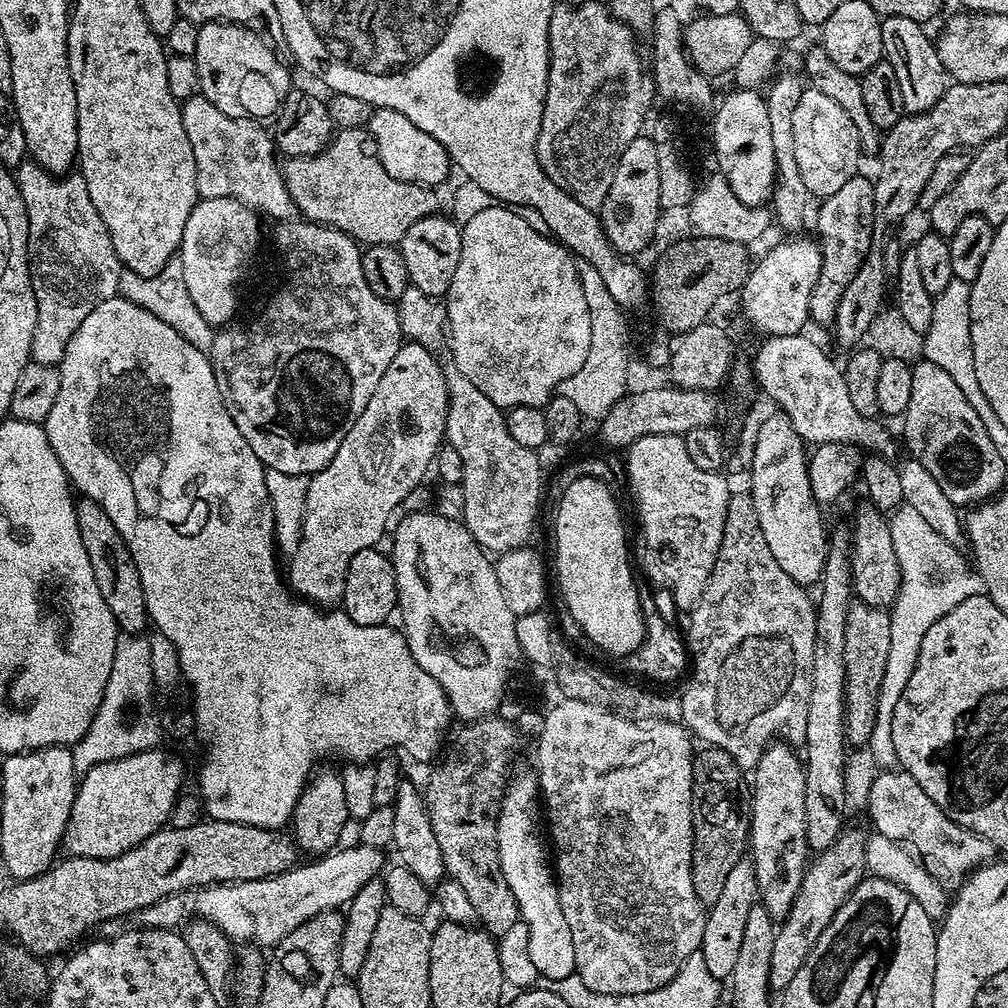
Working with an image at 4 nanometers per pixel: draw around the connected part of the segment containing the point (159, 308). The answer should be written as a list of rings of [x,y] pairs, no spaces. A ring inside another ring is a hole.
[[[174,258],[166,262],[162,271],[153,276],[121,271],[119,295],[142,306],[142,310],[150,310],[150,314],[154,314],[154,318],[162,318],[166,326],[174,326],[174,330],[178,330],[178,334],[182,334],[182,338],[186,338],[190,346],[198,346],[198,350],[211,353],[214,328],[206,322],[206,318],[202,318],[202,314],[198,314],[198,306],[194,306],[194,301],[190,299],[190,290],[186,290],[186,278],[182,278],[180,259]]]

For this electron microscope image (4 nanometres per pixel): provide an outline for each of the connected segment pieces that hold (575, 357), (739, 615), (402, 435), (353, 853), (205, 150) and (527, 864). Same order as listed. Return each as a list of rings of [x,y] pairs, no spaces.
[[[493,206],[479,211],[474,218],[462,224],[460,233],[462,258],[458,258],[458,270],[454,270],[454,282],[450,282],[450,290],[446,297],[448,309],[446,332],[450,337],[450,352],[452,348],[451,363],[455,364],[459,372],[466,374],[466,378],[470,378],[470,382],[474,382],[474,386],[478,386],[478,390],[482,390],[482,394],[486,394],[486,398],[490,398],[490,402],[497,404],[501,410],[518,406],[531,408],[544,406],[551,400],[560,383],[581,370],[582,364],[586,361],[586,354],[590,351],[590,315],[586,308],[582,282],[572,261],[573,254],[551,235],[534,230],[516,210],[508,206]]]
[[[733,491],[728,498],[726,506],[726,526],[722,534],[722,546],[716,555],[714,570],[710,570],[710,582],[706,582],[706,590],[702,590],[702,598],[698,606],[692,609],[688,620],[688,632],[686,628],[686,643],[690,653],[690,675],[687,677],[688,685],[685,686],[684,692],[679,693],[681,700],[682,714],[680,720],[685,728],[692,733],[697,741],[705,745],[721,748],[734,758],[734,762],[742,770],[755,770],[762,754],[767,750],[768,745],[783,741],[785,744],[800,746],[806,740],[806,722],[807,706],[810,704],[811,684],[812,684],[812,663],[814,662],[814,644],[815,644],[815,624],[817,605],[813,597],[808,597],[809,589],[803,584],[794,582],[782,566],[778,566],[778,558],[774,558],[766,537],[762,535],[762,526],[758,526],[758,510],[754,510],[754,498],[751,491],[744,492]]]
[[[401,343],[398,354],[394,354],[394,362],[390,362],[386,374],[382,374],[382,382],[378,382],[374,394],[370,394],[370,402],[366,402],[366,410],[362,410],[362,414],[358,414],[358,422],[354,422],[354,426],[350,426],[350,434],[346,434],[346,438],[342,438],[342,446],[338,446],[338,454],[334,454],[334,458],[330,458],[330,462],[322,471],[316,472],[310,477],[305,496],[305,514],[304,525],[301,528],[301,541],[298,542],[297,552],[290,557],[292,565],[289,566],[288,572],[286,568],[286,580],[295,595],[317,606],[339,605],[344,599],[346,570],[350,566],[350,558],[354,558],[354,554],[358,554],[358,550],[377,547],[381,543],[379,540],[383,536],[385,539],[386,533],[397,515],[396,507],[398,510],[403,505],[406,496],[412,490],[421,487],[425,483],[424,475],[430,472],[436,458],[436,451],[440,449],[441,444],[445,443],[446,440],[444,427],[446,426],[446,414],[448,413],[448,387],[446,386],[446,378],[444,377],[441,361],[438,362],[436,360],[439,359],[433,352],[426,350],[421,344]]]
[[[357,843],[355,847],[341,847],[307,861],[308,864],[298,864],[290,871],[267,876],[265,879],[205,885],[202,888],[176,892],[140,911],[139,923],[148,928],[175,929],[191,918],[198,917],[219,927],[234,942],[246,938],[248,942],[254,941],[266,948],[273,947],[314,914],[347,905],[358,889],[383,871],[385,853],[381,849],[361,843]]]
[[[195,94],[180,104],[182,126],[186,126],[186,138],[190,138],[190,150],[194,150],[194,166],[196,167],[196,195],[200,200],[210,198],[234,198],[241,200],[259,210],[265,217],[273,216],[273,221],[283,222],[297,215],[296,203],[290,198],[288,187],[284,185],[284,174],[281,165],[276,165],[278,149],[271,131],[263,128],[263,123],[243,116],[230,118],[230,114],[222,114],[214,102],[204,96]]]
[[[513,775],[504,790],[504,797],[500,799],[500,817],[496,820],[498,858],[502,866],[502,874],[506,874],[506,884],[510,886],[510,890],[514,890],[514,898],[520,907],[520,919],[526,922],[526,930],[530,930],[530,958],[534,961],[537,973],[543,979],[545,976],[548,982],[555,982],[573,975],[576,971],[576,963],[574,946],[570,938],[570,926],[566,926],[566,914],[562,914],[554,868],[550,863],[550,852],[546,847],[545,837],[544,840],[540,837],[540,828],[542,832],[542,800],[538,795],[537,777]]]

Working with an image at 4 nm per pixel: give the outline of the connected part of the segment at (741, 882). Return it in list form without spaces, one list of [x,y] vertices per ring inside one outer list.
[[[751,859],[740,860],[734,870],[730,870],[726,878],[726,886],[718,902],[707,909],[704,922],[704,933],[700,943],[700,953],[706,958],[706,966],[710,974],[724,982],[731,977],[734,965],[738,963],[738,950],[742,946],[742,933],[746,930],[746,918],[750,914],[750,906],[758,903],[758,885]]]

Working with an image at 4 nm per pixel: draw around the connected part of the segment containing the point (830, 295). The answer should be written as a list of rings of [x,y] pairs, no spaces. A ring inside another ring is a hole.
[[[857,174],[845,182],[834,194],[823,197],[819,201],[820,209],[815,209],[816,232],[820,253],[822,254],[822,270],[818,274],[818,282],[814,286],[814,294],[810,294],[811,323],[831,325],[836,318],[838,302],[850,286],[850,278],[858,274],[866,254],[872,249],[872,227],[876,225],[876,207],[874,206],[875,183],[864,174]]]

